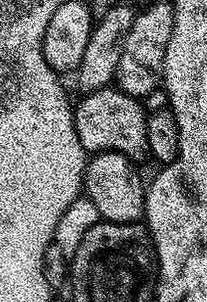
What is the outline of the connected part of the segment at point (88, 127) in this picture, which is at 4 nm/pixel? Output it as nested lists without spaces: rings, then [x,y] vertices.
[[[109,87],[83,94],[79,99],[73,108],[73,117],[85,153],[114,151],[131,159],[139,159],[148,153],[148,113],[137,98],[126,95],[119,87]]]

